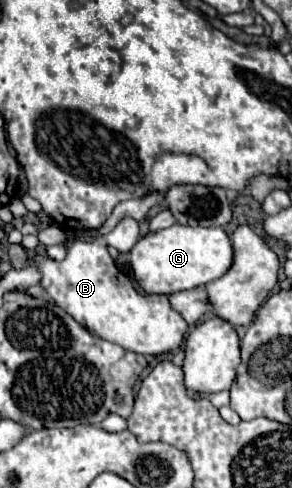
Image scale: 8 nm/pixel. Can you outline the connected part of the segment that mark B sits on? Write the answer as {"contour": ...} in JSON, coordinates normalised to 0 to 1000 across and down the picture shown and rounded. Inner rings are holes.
{"contour":[[[346,482],[305,494],[250,494],[216,535],[113,518],[106,539],[140,559],[134,584],[161,596],[161,605],[257,650],[257,658],[291,666],[305,682],[483,727],[551,727],[627,703],[647,670],[634,654],[579,629],[565,605],[490,609],[462,596],[449,572],[394,547],[366,514],[366,486]]]}

